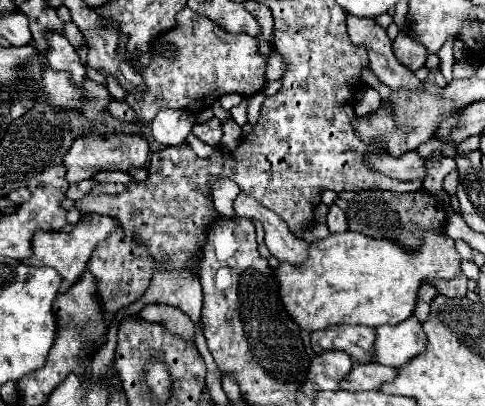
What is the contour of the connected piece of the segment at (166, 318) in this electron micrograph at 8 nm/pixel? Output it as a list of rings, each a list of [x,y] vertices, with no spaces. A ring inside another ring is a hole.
[[[148,304],[138,316],[150,322],[163,323],[188,342],[195,342],[194,324],[179,308],[166,304]]]

